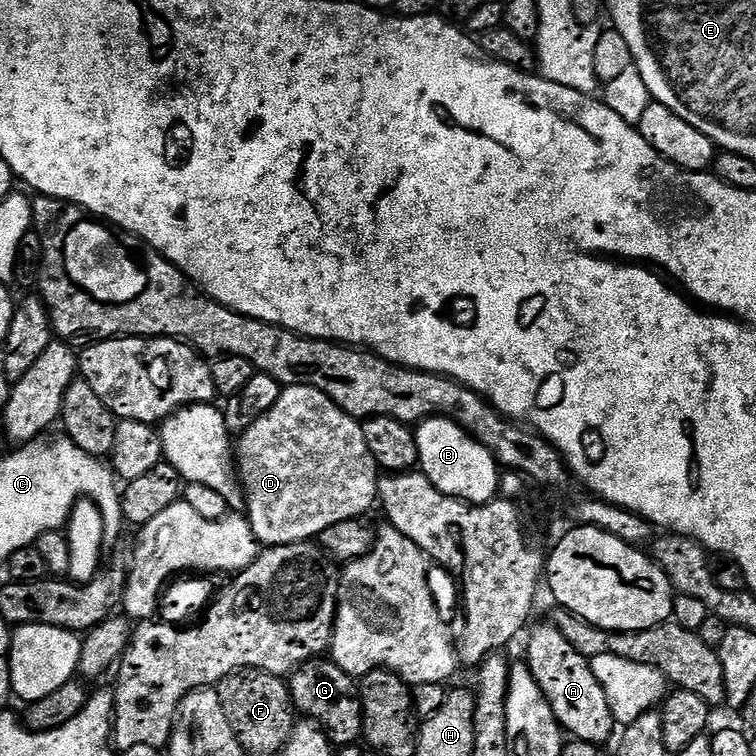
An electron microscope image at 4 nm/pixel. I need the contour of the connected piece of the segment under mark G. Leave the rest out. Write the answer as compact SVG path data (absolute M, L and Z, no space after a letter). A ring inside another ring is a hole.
M328 658L308 660L292 673L287 681L292 693L292 703L297 713L320 720L322 727L328 731L327 739L336 746L352 746L361 739L363 733L363 702L357 681L349 672L339 668Z

